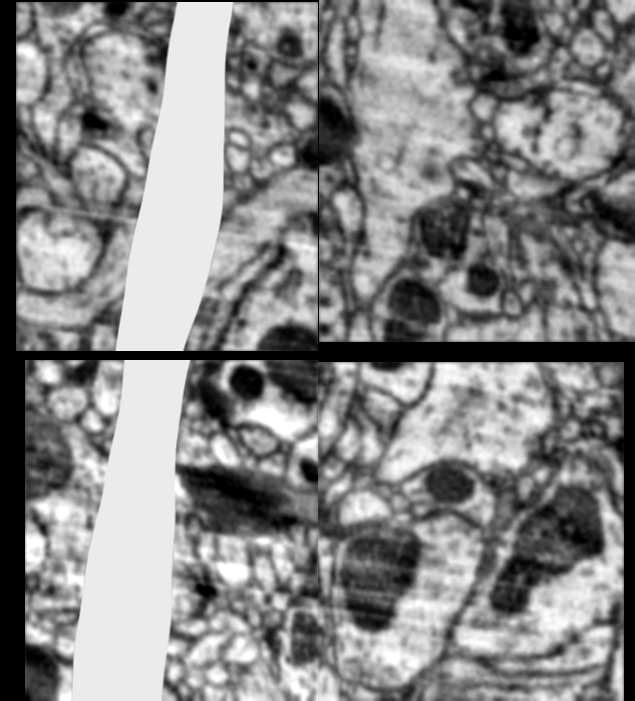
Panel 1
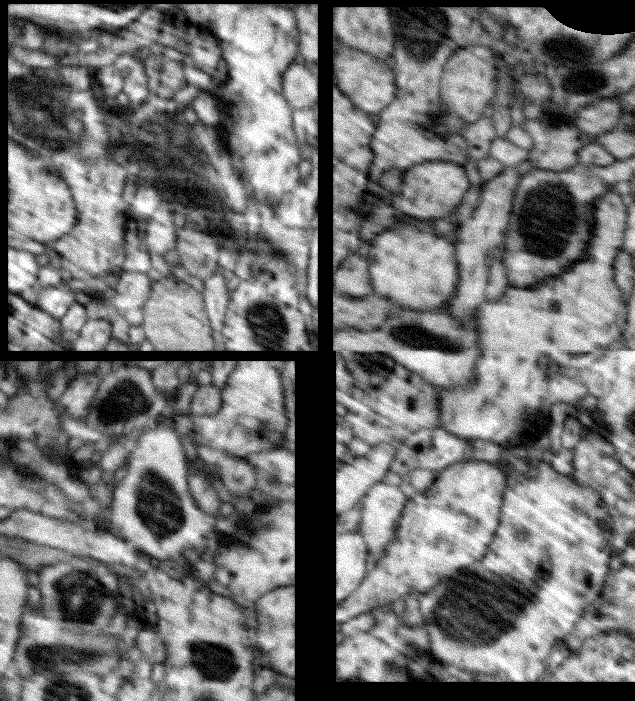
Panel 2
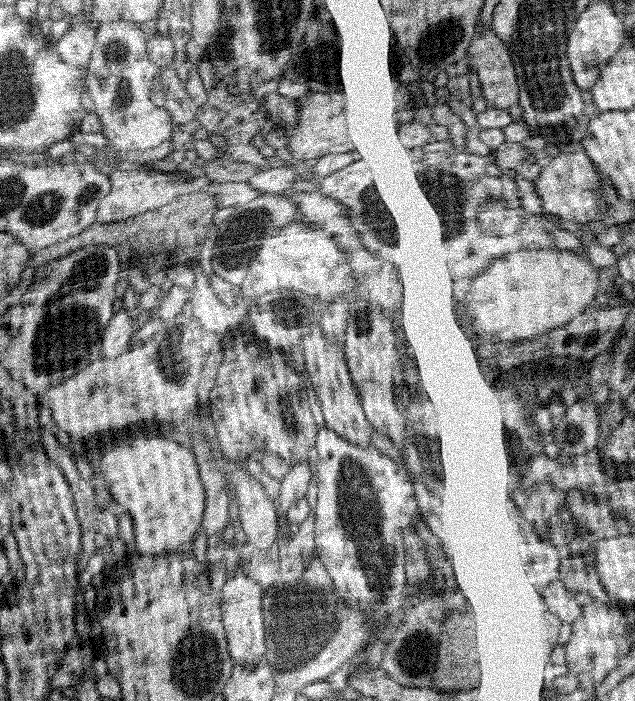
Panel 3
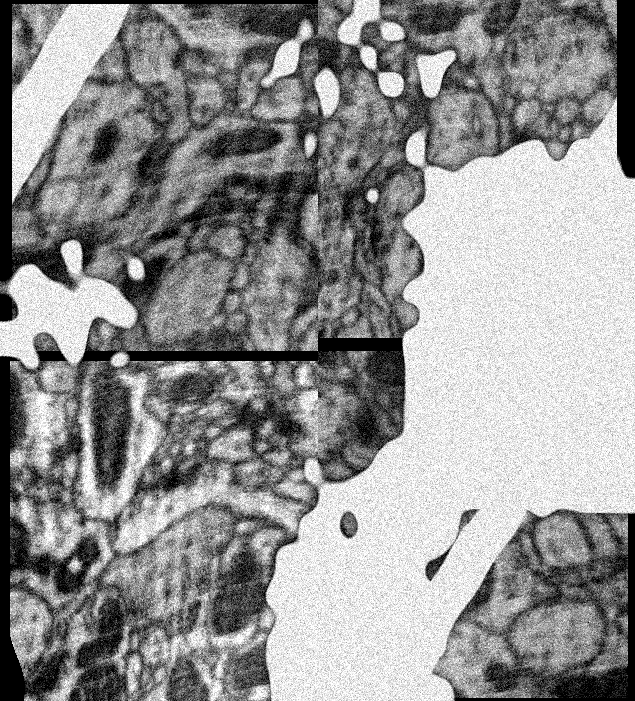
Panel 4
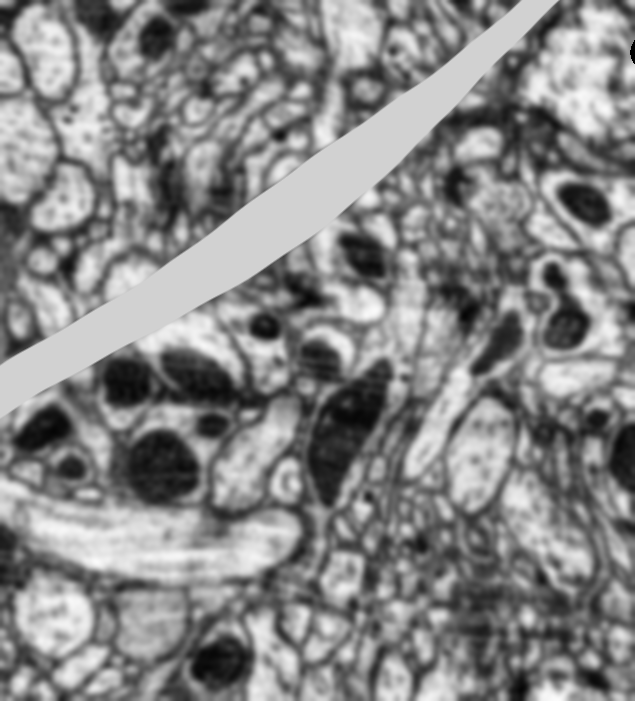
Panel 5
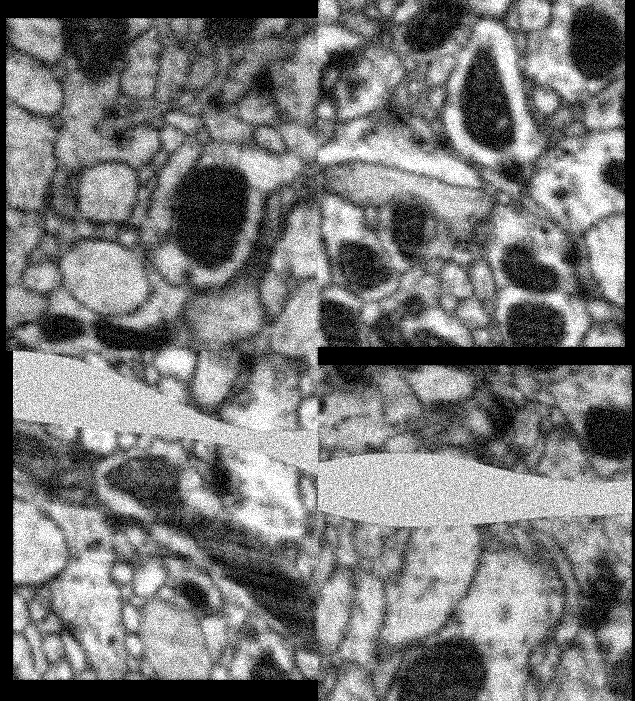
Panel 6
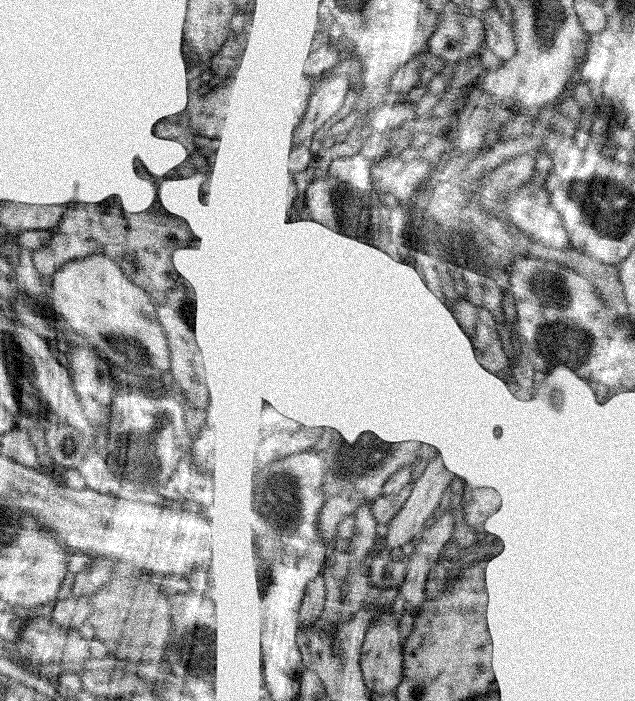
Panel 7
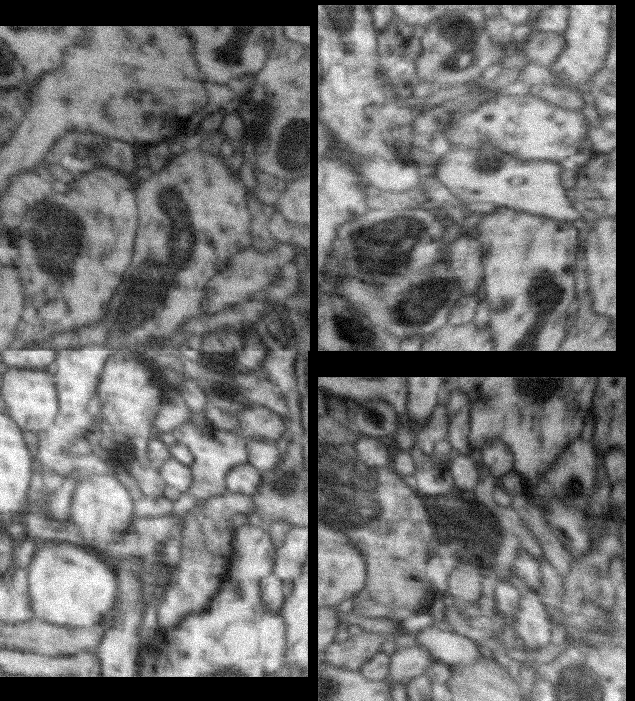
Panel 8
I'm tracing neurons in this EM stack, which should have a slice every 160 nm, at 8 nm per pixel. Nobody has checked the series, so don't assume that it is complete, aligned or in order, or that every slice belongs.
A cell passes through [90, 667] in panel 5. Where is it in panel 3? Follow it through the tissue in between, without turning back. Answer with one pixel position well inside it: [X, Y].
[560, 601]

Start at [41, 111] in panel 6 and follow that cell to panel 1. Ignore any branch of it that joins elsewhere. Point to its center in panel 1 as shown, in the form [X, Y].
[21, 66]

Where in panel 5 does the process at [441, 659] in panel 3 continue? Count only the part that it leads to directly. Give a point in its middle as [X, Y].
[153, 624]

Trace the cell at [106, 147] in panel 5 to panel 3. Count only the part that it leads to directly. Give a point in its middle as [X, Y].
[534, 10]

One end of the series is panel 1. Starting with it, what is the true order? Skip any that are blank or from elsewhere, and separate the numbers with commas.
1, 8, 2, 6, 4, 3, 7, 5

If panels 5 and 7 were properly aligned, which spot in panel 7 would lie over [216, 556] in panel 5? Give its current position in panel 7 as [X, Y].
[187, 557]

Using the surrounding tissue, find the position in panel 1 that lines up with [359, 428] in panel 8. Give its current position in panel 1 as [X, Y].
[44, 382]

